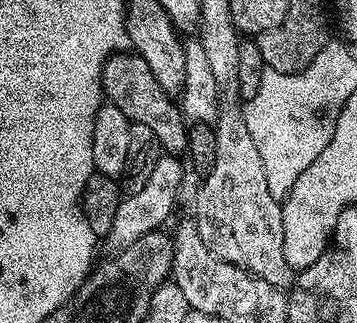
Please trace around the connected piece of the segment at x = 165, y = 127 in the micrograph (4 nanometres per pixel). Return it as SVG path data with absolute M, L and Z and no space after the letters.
M132 50L113 52L104 64L100 86L107 103L118 106L118 110L122 110L133 124L148 127L167 155L180 158L187 153L189 125L181 105L177 101L175 104L172 101L175 99L160 85L158 78L154 78L154 70L150 70L150 62L146 62L146 58Z

